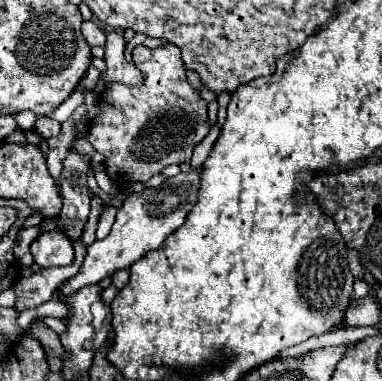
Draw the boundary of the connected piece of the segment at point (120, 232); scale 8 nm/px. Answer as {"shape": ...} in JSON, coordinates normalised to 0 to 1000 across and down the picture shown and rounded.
{"shape":[[[508,449],[508,454],[471,454],[461,465],[445,465],[445,475],[435,480],[435,496],[424,507],[429,522],[435,522],[435,533],[440,533],[440,543],[424,549],[424,543],[414,543],[419,533],[408,533],[408,564],[387,549],[382,522],[372,522],[356,507],[335,512],[330,528],[319,533],[319,543],[304,559],[304,580],[293,591],[288,617],[277,627],[267,627],[267,633],[246,633],[241,643],[230,643],[225,675],[220,675],[220,690],[209,696],[204,722],[173,732],[152,753],[152,769],[168,774],[168,780],[178,780],[178,774],[199,769],[204,759],[215,759],[225,748],[251,748],[257,738],[267,738],[272,727],[293,722],[298,711],[335,706],[346,690],[356,690],[361,680],[372,680],[387,659],[414,654],[429,638],[429,627],[445,612],[455,612],[482,585],[487,564],[497,559],[497,549],[513,533],[518,486],[524,486],[524,454],[518,449]]]}

